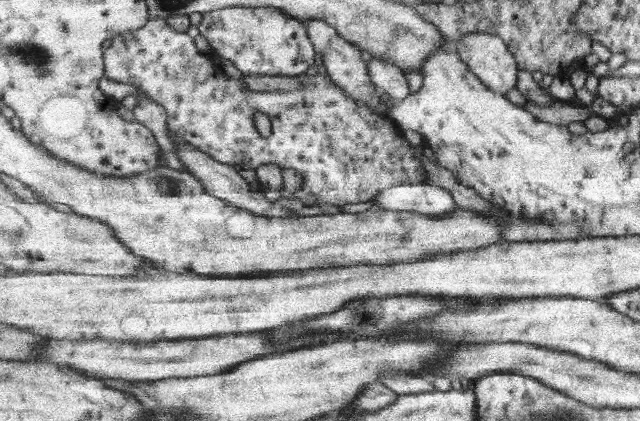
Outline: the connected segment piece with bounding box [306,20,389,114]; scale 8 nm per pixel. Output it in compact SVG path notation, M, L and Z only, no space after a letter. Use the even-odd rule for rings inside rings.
M310 20L306 23L310 39L313 41L316 52L322 57L322 63L332 82L345 90L349 97L365 104L373 112L389 113L387 111L389 109L382 104L379 97L382 90L371 81L370 66L365 52L343 37L327 21Z

